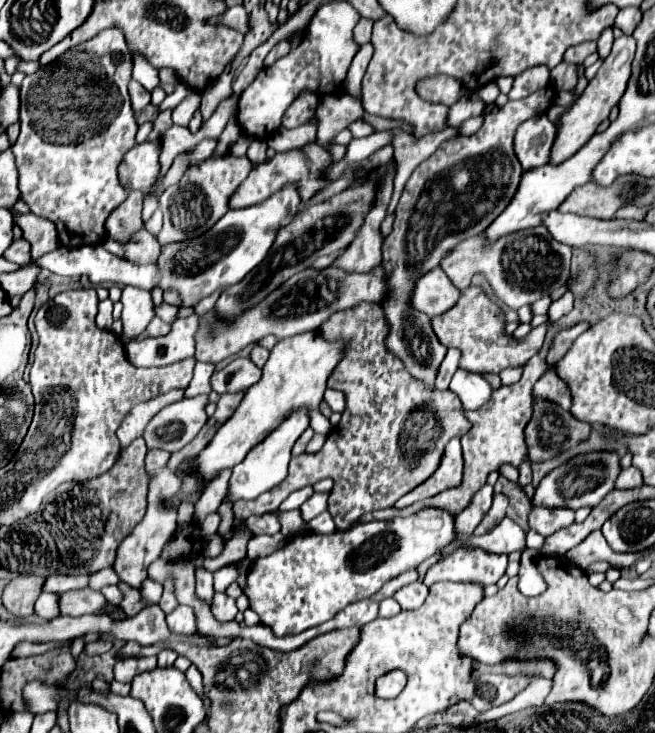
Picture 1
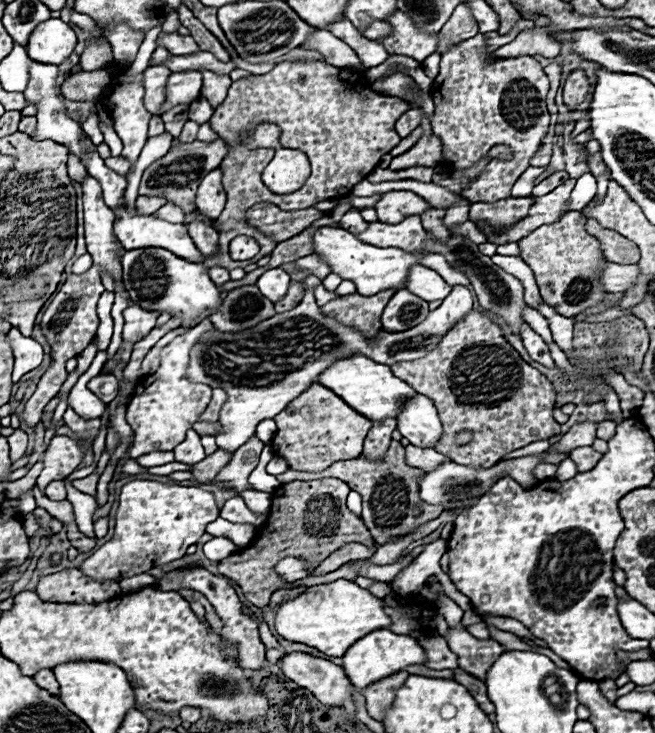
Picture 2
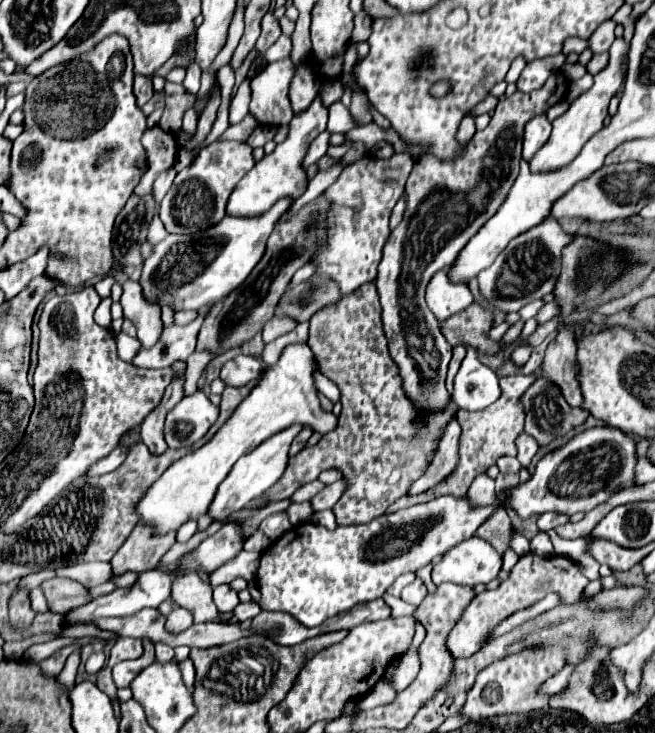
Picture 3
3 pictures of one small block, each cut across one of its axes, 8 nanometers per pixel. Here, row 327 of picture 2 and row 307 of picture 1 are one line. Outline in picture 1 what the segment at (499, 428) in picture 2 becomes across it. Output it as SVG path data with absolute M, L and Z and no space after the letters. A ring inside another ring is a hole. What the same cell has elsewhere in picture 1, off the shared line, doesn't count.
M474 286L462 290L462 296L454 308L444 312L442 316L432 318L432 328L438 336L438 340L446 346L456 346L458 350L462 350L460 368L474 370L480 374L500 372L508 366L526 364L542 348L542 342L544 342L544 336L546 336L550 324L552 322L544 322L544 324L532 328L530 334L524 336L522 340L516 340L504 332L502 310L494 302L490 302L480 288L474 288Z

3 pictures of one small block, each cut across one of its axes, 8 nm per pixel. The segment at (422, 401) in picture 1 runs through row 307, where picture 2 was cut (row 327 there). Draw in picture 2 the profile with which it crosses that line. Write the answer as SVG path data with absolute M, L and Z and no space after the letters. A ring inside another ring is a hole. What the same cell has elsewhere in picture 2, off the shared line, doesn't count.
M384 290L374 296L360 296L360 294L340 296L322 306L322 312L326 316L338 318L340 322L346 322L348 326L354 326L356 330L362 330L364 336L374 338L382 330L380 314L392 296L394 290Z

